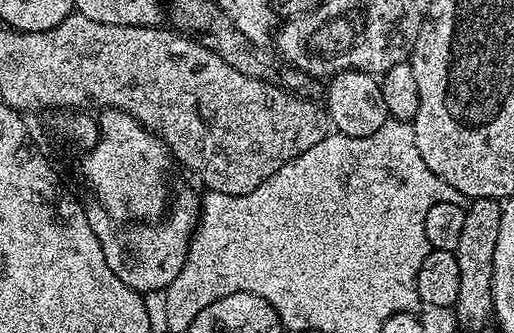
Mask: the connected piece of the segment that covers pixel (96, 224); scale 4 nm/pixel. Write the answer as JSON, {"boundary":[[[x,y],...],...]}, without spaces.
{"boundary":[[[184,189],[171,198],[166,215],[155,223],[117,223],[101,207],[92,203],[87,206],[88,222],[106,255],[106,267],[126,283],[134,292],[141,295],[156,293],[168,288],[184,266],[188,254],[188,244],[196,232],[200,221],[201,198],[192,189]]]}

